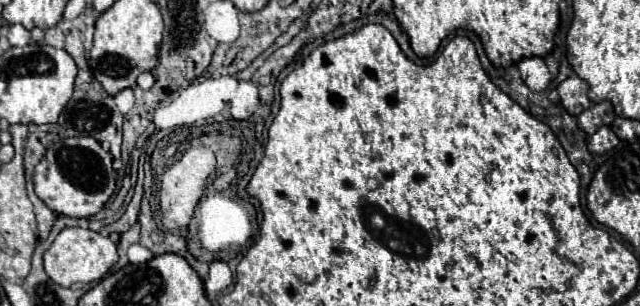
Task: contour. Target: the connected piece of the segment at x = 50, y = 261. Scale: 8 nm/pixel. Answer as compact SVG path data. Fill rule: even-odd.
M82 227L64 229L54 239L50 249L44 253L44 269L48 277L62 287L70 287L74 283L100 281L116 261L118 261L118 251L116 245L110 241L110 237L104 237L96 231L82 229Z

